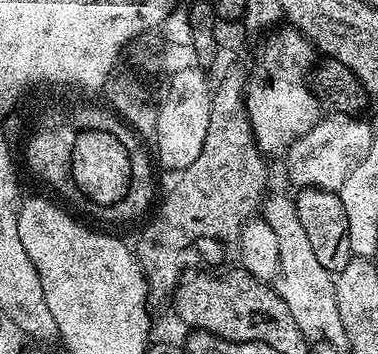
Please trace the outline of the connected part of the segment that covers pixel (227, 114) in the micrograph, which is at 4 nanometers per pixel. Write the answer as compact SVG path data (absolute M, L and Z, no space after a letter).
M230 71L226 76L223 77L219 83L213 88L210 97L210 112L208 113L208 133L204 137L204 149L200 149L200 157L196 157L196 161L192 161L192 165L188 165L188 169L184 169L180 172L180 177L174 183L174 188L167 193L166 196L161 199L157 204L156 210L153 212L154 220L147 225L142 231L142 236L138 239L138 247L136 243L136 254L138 256L138 264L142 266L142 271L146 275L146 281L148 284L148 295L151 300L154 299L166 299L169 300L173 296L177 286L182 282L184 276L191 269L198 269L201 263L207 263L207 268L218 269L230 259L230 254L233 256L238 250L238 238L242 232L242 228L247 223L251 222L259 214L260 208L264 202L264 196L267 194L266 191L266 163L267 160L264 158L261 151L258 150L258 142L254 140L254 134L252 133L252 125L250 124L250 118L248 117L248 109L246 108L246 85L248 79L244 74L241 75L238 71Z

